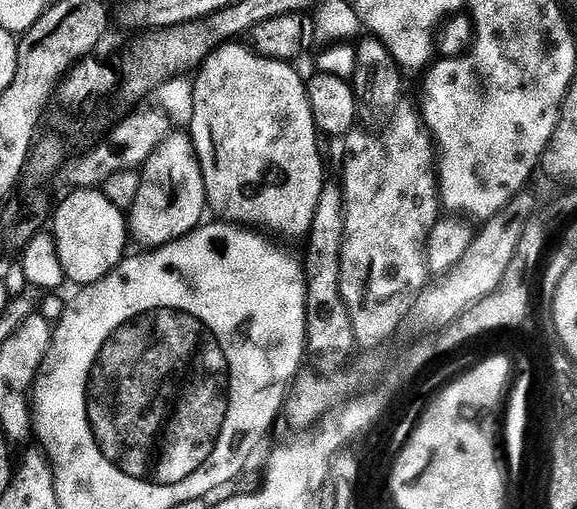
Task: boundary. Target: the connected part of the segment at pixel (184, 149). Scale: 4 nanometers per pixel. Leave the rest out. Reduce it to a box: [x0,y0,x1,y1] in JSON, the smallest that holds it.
[127,134,207,249]

